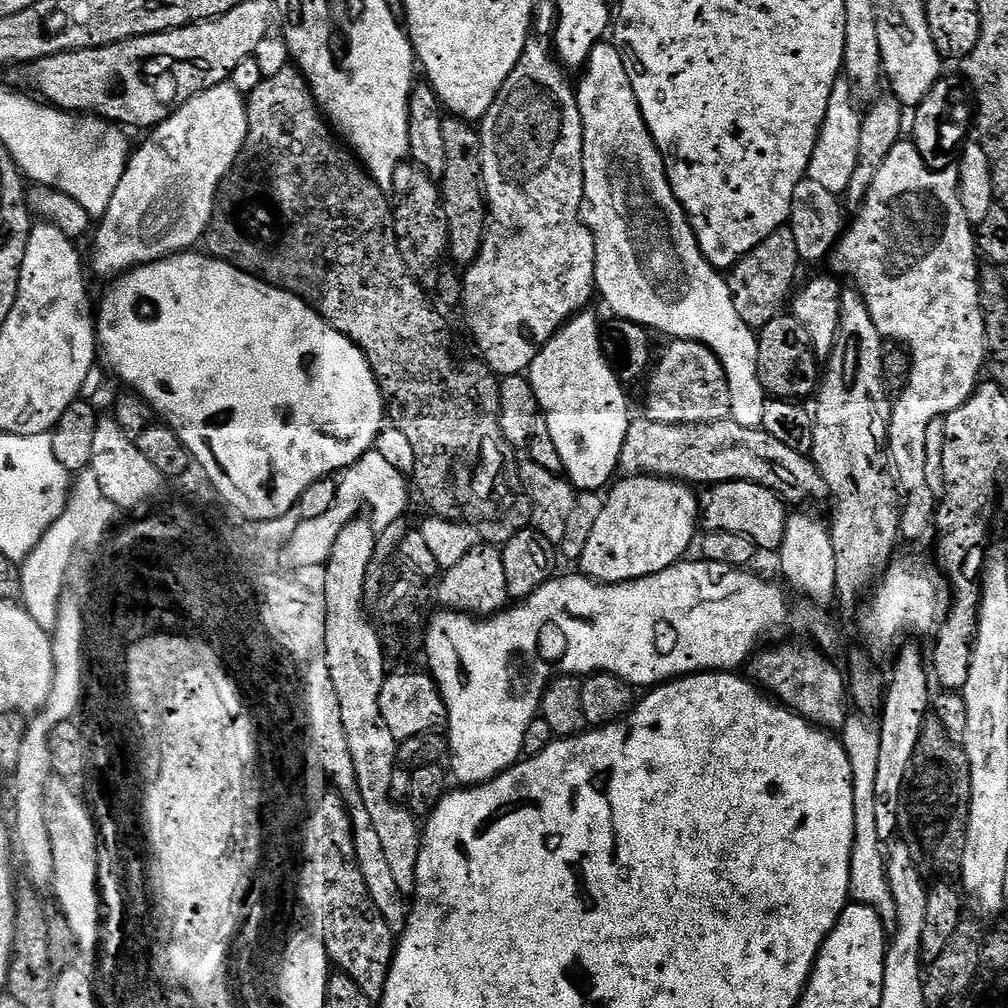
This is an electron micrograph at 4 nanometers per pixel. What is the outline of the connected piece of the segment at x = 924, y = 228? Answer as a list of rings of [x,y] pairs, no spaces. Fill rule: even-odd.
[[[908,138],[900,139],[894,150],[886,154],[882,166],[878,166],[878,174],[874,174],[874,182],[870,182],[863,204],[855,212],[856,217],[853,220],[851,217],[836,241],[830,261],[841,277],[852,275],[855,291],[866,302],[880,335],[906,346],[912,358],[908,385],[899,389],[897,396],[900,397],[895,397],[892,406],[888,459],[900,490],[903,531],[924,532],[927,528],[929,531],[934,524],[938,498],[926,482],[926,430],[930,422],[949,416],[966,403],[985,371],[987,330],[981,304],[981,265],[976,264],[976,233],[974,225],[966,218],[966,210],[962,210],[959,171],[950,167],[939,172],[926,166],[922,154],[918,154],[916,145]]]

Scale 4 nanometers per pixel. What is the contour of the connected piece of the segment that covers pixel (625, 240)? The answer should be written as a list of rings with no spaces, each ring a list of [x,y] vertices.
[[[596,44],[582,69],[582,75],[580,88],[578,84],[575,89],[576,105],[582,114],[584,131],[582,219],[594,238],[595,291],[599,299],[601,296],[608,303],[613,317],[641,324],[656,334],[665,332],[672,340],[702,342],[702,346],[714,350],[722,362],[722,370],[726,370],[726,382],[730,386],[731,420],[747,428],[760,427],[766,393],[758,374],[757,333],[746,326],[738,310],[734,310],[734,298],[721,269],[714,267],[702,254],[692,223],[688,221],[684,207],[670,186],[664,156],[642,118],[634,86],[630,86],[630,74],[626,74],[626,66],[622,66],[622,54],[618,54],[615,44]]]

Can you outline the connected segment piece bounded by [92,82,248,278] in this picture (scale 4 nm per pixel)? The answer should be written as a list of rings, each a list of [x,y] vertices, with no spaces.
[[[230,82],[190,98],[173,110],[170,118],[151,129],[146,140],[129,155],[122,182],[118,182],[106,214],[99,217],[100,229],[92,244],[93,270],[100,276],[115,278],[142,264],[152,264],[155,260],[163,260],[165,256],[195,249],[199,245],[196,243],[205,239],[208,224],[216,209],[220,185],[228,177],[228,171],[236,165],[247,133],[248,105],[245,97],[234,90]]]

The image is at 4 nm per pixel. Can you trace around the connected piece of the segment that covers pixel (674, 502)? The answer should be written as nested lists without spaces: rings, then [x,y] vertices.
[[[630,476],[620,478],[604,496],[604,509],[594,522],[594,530],[578,561],[579,571],[599,584],[623,584],[625,580],[658,574],[689,555],[688,547],[697,539],[696,524],[702,520],[702,504],[687,483],[665,480],[662,476]]]

